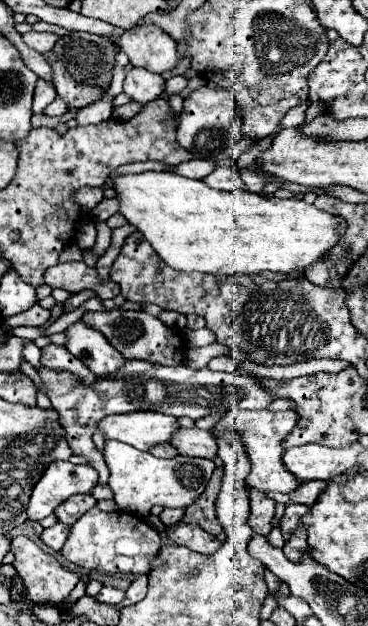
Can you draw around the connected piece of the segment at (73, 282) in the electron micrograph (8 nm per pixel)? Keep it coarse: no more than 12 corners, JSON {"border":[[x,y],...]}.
{"border":[[64,262],[46,270],[46,284],[68,292],[92,290],[100,298],[120,294],[96,268]]}

